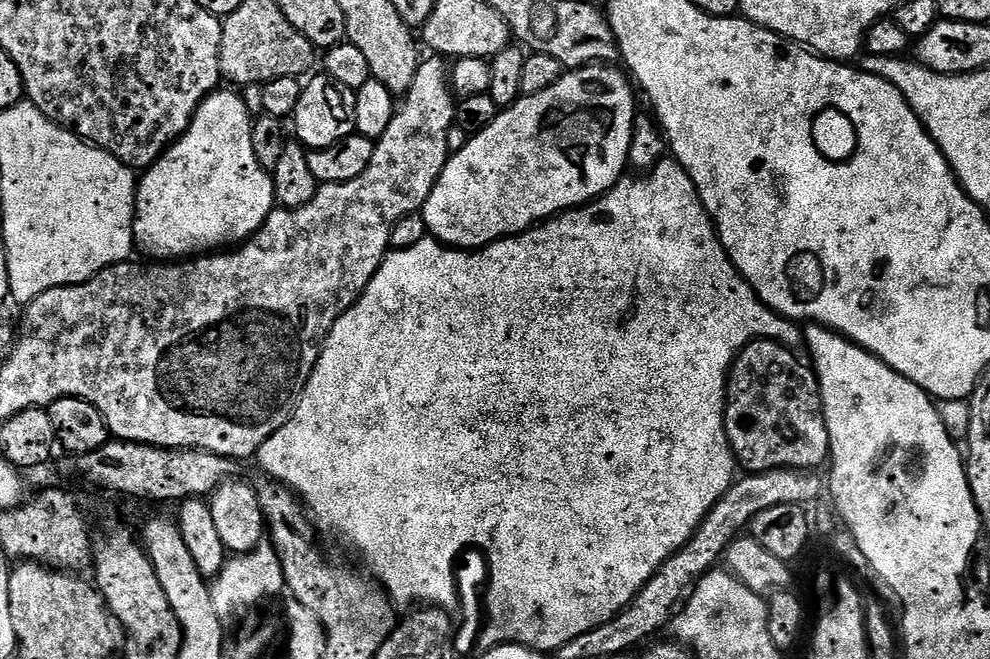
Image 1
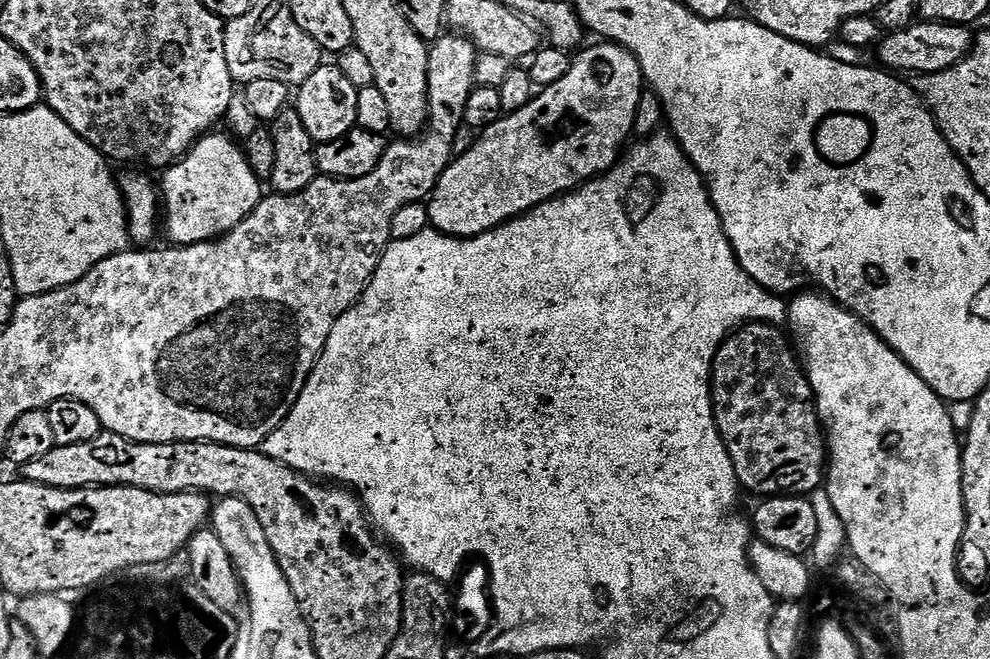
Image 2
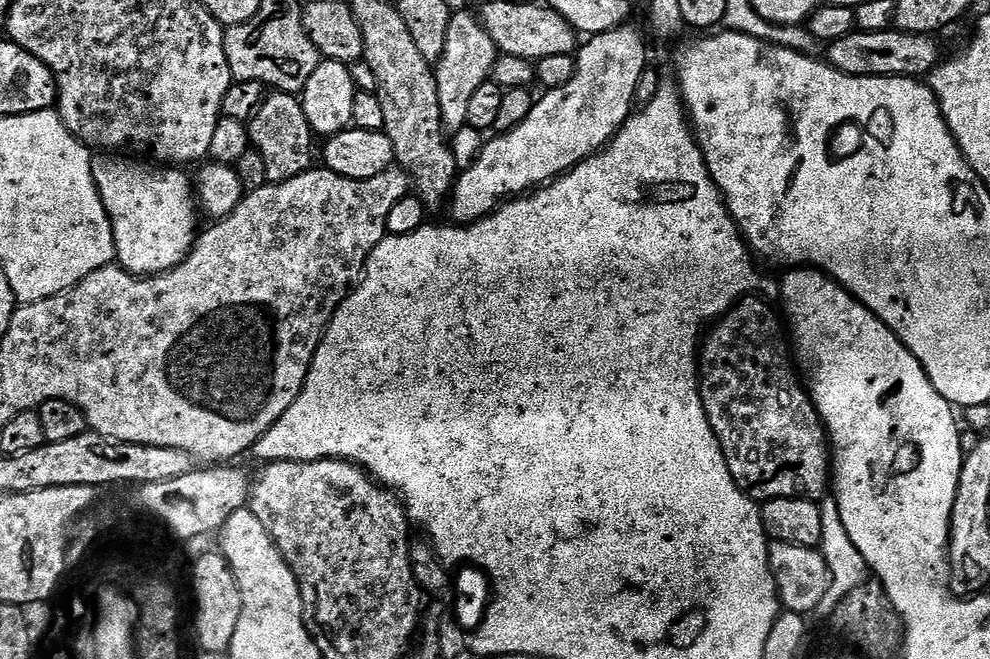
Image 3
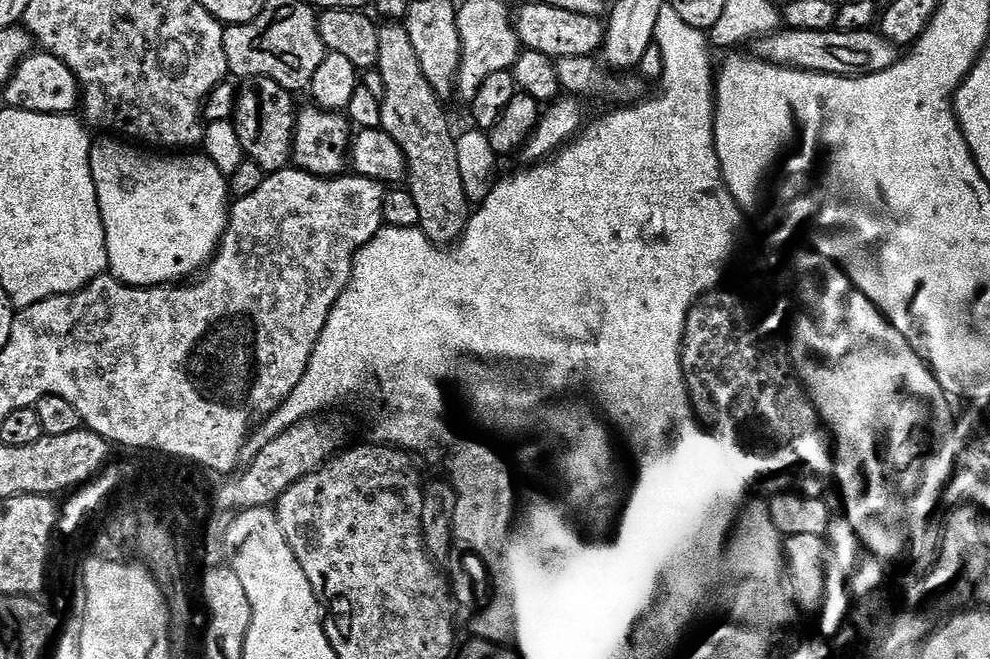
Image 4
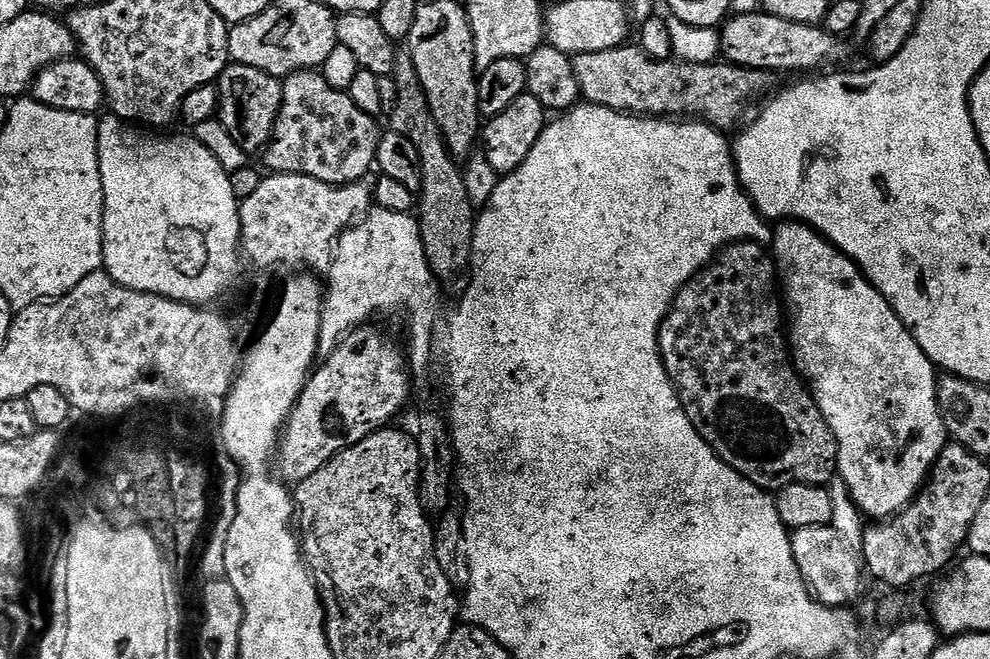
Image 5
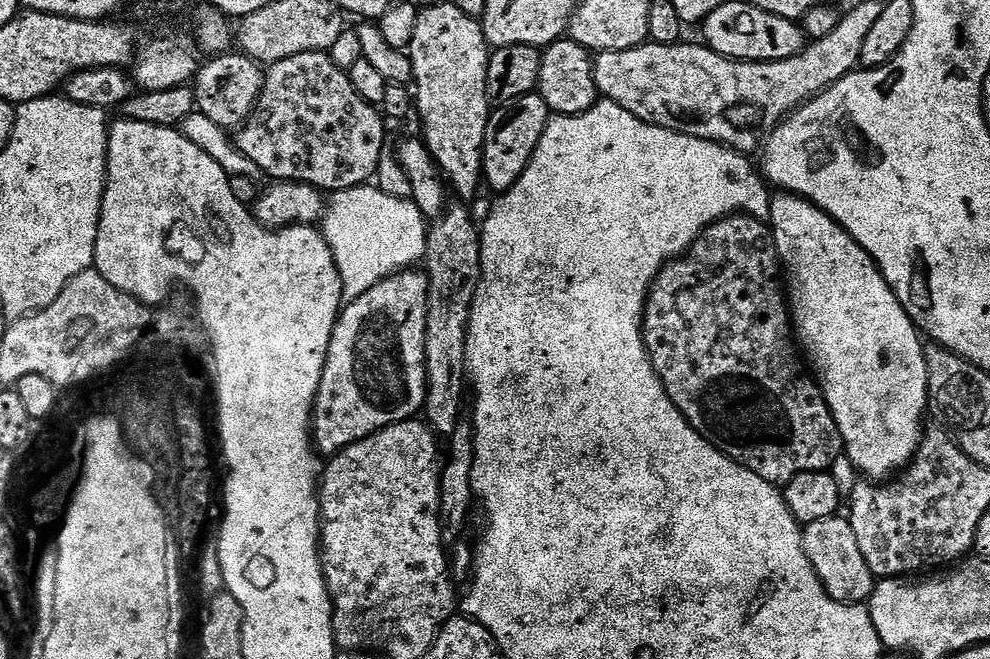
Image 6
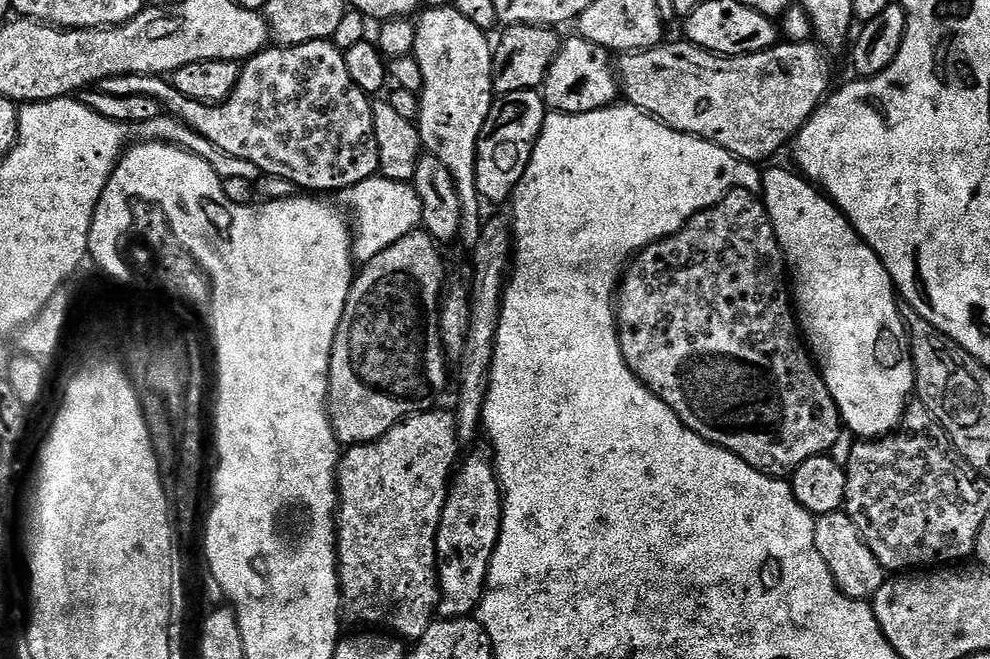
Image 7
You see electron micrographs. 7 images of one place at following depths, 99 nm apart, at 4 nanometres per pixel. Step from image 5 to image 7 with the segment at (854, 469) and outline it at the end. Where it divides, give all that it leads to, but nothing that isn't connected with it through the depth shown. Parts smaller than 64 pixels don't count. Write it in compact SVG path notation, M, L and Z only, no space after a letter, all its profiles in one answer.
M791 167L767 168L763 169L760 177L759 195L784 252L796 323L838 406L843 427L861 441L879 440L900 427L904 411L916 390L910 333L904 326L898 293L878 254L856 233L840 209L817 185Z

